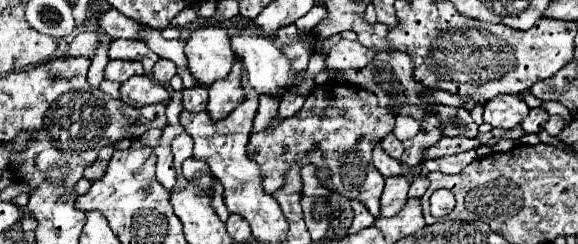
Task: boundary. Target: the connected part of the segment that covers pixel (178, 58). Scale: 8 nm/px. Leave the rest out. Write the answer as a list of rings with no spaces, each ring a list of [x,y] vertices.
[[[144,28],[144,40],[152,52],[156,52],[160,58],[172,60],[178,68],[186,68],[186,56],[184,56],[184,38],[178,40],[166,40],[160,30]]]

